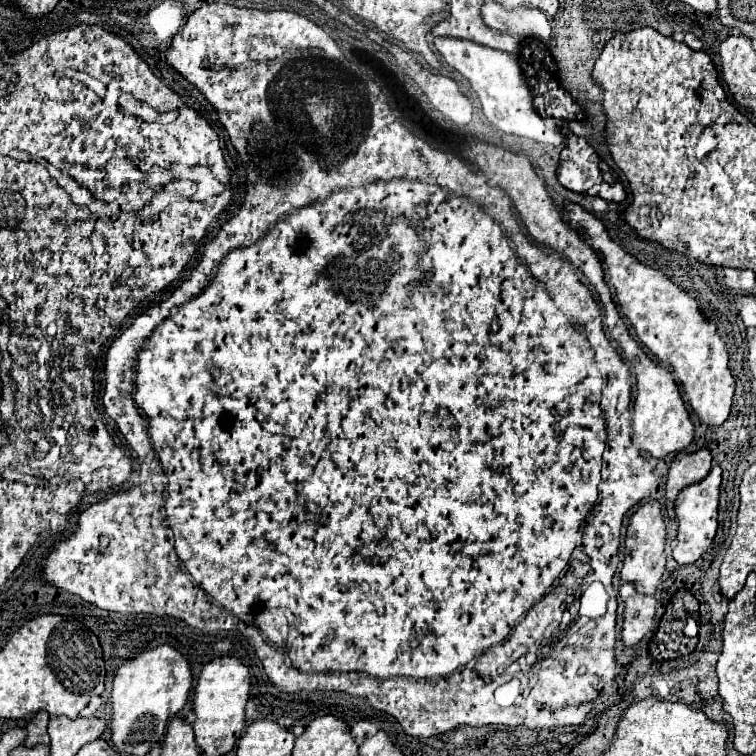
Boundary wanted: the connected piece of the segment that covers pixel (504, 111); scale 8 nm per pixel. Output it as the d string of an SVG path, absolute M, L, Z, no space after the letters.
M436 37L434 39L436 51L444 57L444 61L454 67L476 91L482 111L486 119L498 127L504 133L512 133L518 137L528 137L544 145L560 147L564 145L564 135L560 133L556 121L542 119L534 109L534 97L528 87L528 81L520 69L520 63L516 57L508 53L500 53L496 49L488 49L484 45L476 45L472 41L448 41L448 37Z

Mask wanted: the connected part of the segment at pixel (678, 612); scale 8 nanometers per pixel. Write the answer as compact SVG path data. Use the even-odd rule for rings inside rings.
M684 589L672 595L670 603L666 605L666 613L660 619L658 631L650 639L648 651L656 661L678 659L694 651L698 641L682 635L682 627L686 625L688 617L698 617L698 601L690 591Z

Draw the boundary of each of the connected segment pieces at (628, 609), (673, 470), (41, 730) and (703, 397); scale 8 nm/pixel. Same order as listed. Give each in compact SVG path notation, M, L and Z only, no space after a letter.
M624 583L618 593L624 601L622 643L626 647L634 647L652 629L654 613L656 613L656 599L636 593L636 589L632 589L632 585L628 583Z
M700 449L696 453L678 453L670 465L668 479L666 479L666 513L674 521L674 501L678 493L702 481L706 473L712 469L712 455L708 449Z
M46 711L42 713L36 713L30 723L26 725L26 739L24 739L24 747L34 747L38 743L48 743L48 733L46 733L46 727L48 727L48 719L50 715Z
M574 203L570 205L568 215L570 225L580 233L584 241L588 241L588 245L592 245L592 249L600 257L604 281L612 289L614 301L620 307L620 315L626 317L636 329L636 337L640 339L640 343L674 369L678 381L684 387L690 407L696 411L702 423L722 425L730 413L734 379L726 361L726 345L720 339L716 325L700 317L698 303L688 297L676 283L672 283L662 271L642 265L620 245L614 245L604 229L604 223L598 217L586 213L580 205Z

